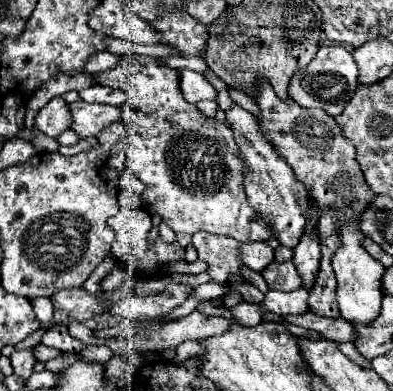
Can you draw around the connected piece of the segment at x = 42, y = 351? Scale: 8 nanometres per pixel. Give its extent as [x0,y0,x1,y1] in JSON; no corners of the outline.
[35,344,63,362]

